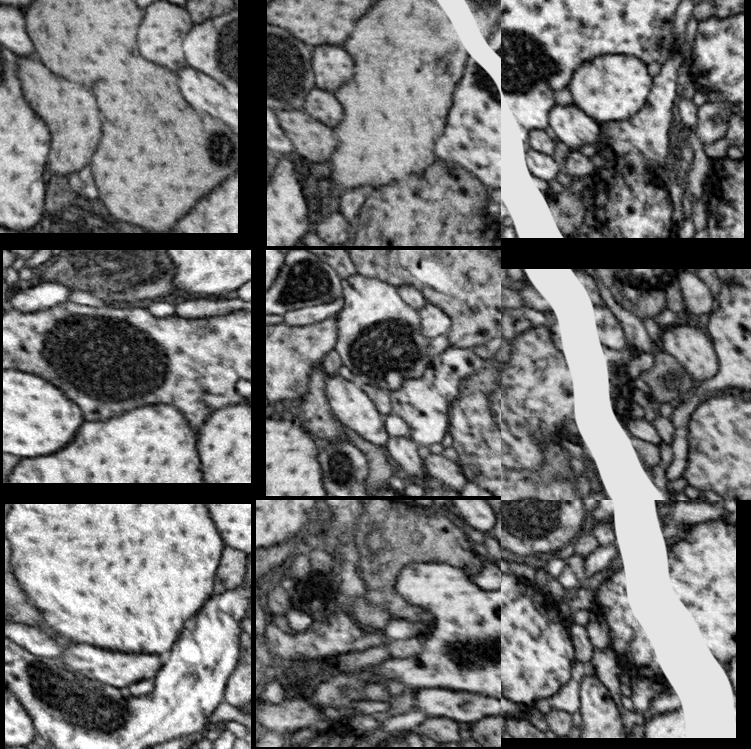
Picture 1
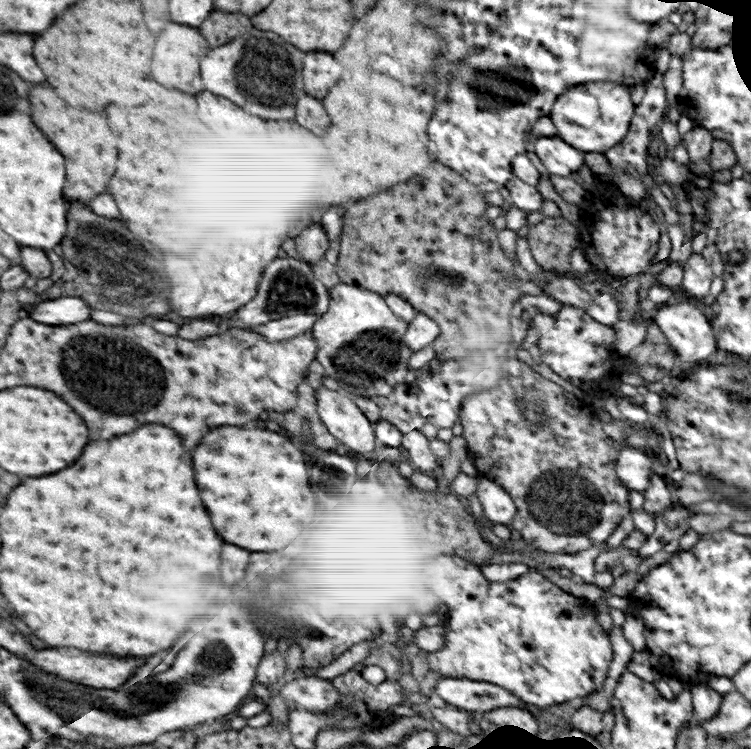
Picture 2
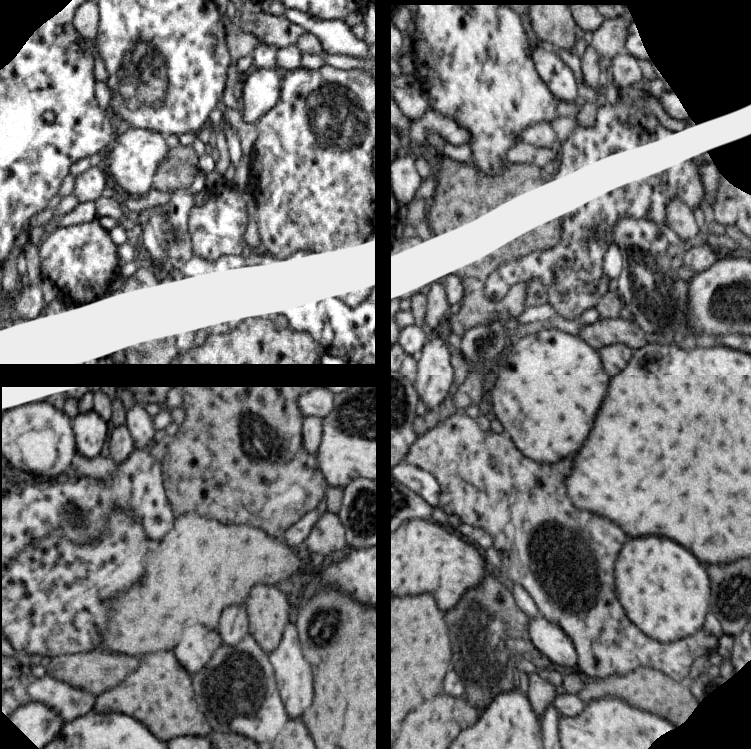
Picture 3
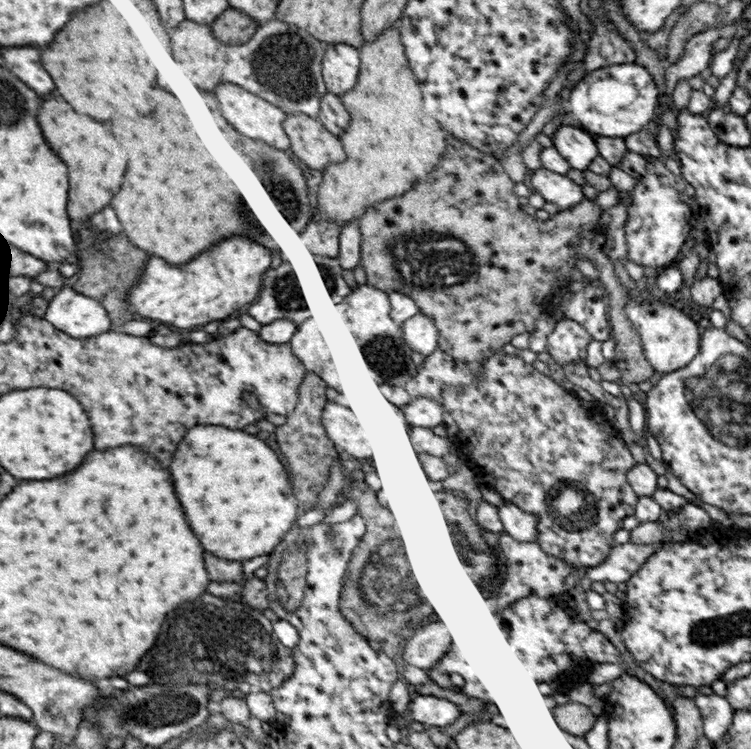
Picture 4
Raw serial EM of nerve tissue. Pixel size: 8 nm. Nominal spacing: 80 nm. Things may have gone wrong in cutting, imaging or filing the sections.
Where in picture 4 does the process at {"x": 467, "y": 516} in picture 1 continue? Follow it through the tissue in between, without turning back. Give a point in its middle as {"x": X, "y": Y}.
{"x": 520, "y": 526}

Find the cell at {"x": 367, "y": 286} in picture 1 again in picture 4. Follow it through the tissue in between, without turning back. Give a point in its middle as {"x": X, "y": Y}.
{"x": 360, "y": 333}

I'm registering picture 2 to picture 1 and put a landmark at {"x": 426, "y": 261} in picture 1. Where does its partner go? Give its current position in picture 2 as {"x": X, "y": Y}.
{"x": 418, "y": 266}

